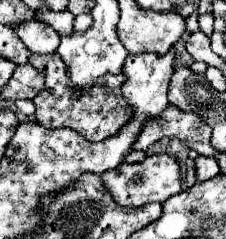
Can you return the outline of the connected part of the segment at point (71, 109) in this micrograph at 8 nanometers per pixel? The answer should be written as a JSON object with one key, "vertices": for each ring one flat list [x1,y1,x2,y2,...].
{"vertices":[[47,53,47,55,31,55,29,61,39,73,45,75,45,87,43,91,33,99,37,111,35,111,35,121,47,129,59,129,59,127,69,127,77,133,81,133,87,141,103,141,107,137,113,137,119,133,121,127,125,127,131,117,133,109,127,105,123,99,121,85,125,81,125,75,103,75,91,85,89,89,83,91,73,91,73,83,67,75,67,65,59,57,59,53]]}

